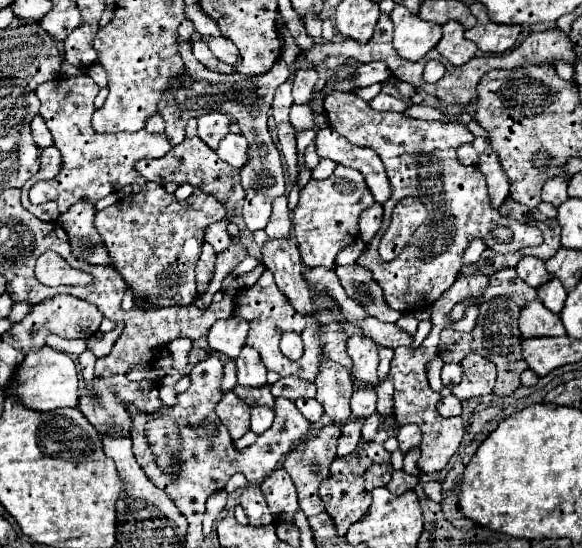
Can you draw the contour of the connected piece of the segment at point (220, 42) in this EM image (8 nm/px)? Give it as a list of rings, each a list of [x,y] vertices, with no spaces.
[[[194,34],[194,36],[192,36],[192,42],[198,40],[198,38],[206,40],[208,46],[210,46],[210,50],[212,50],[224,64],[230,64],[230,66],[236,64],[236,60],[238,60],[238,48],[236,48],[230,40],[226,40],[226,38],[222,38],[222,36],[220,36],[220,38],[212,38],[212,36]]]

